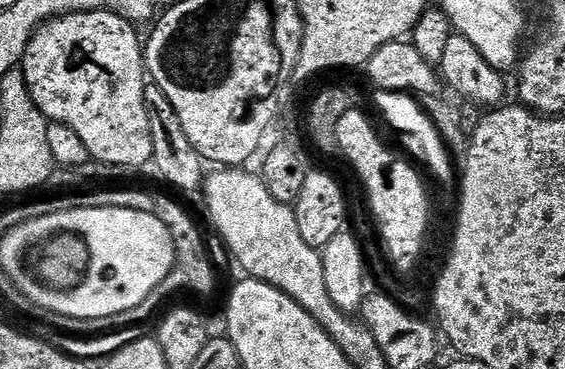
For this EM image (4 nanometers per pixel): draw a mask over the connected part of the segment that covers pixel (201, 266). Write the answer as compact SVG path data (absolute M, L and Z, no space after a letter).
M107 187L104 189L104 191L51 191L48 193L48 195L39 195L36 194L34 197L36 199L31 199L28 201L27 204L24 205L23 207L23 215L27 217L34 217L36 215L48 215L49 213L57 213L58 211L68 211L69 209L85 209L86 207L112 207L113 209L137 209L141 213L149 213L153 217L157 217L162 223L167 226L169 229L169 233L173 237L173 241L175 242L175 264L173 265L171 272L167 277L165 277L165 281L161 281L161 285L157 285L157 289L153 289L153 293L149 293L149 297L145 297L145 301L141 301L141 305L137 305L133 309L125 309L125 313L113 313L113 317L101 317L100 319L70 319L69 317L65 317L64 315L58 315L57 313L53 313L52 311L46 312L45 319L48 319L49 322L52 323L53 326L56 327L57 330L59 331L68 331L69 334L71 335L103 335L106 333L106 331L123 331L126 329L126 327L135 327L138 325L138 323L143 323L146 321L147 318L150 317L151 314L154 313L155 310L158 309L159 306L162 305L163 299L167 299L170 297L170 295L175 295L178 293L178 291L192 291L193 294L195 295L207 295L210 293L211 290L214 289L215 287L215 267L213 264L211 264L211 259L209 256L207 256L207 247L205 244L203 244L203 235L201 232L199 232L199 227L197 224L194 223L193 220L190 219L189 216L187 216L187 211L185 208L182 207L181 204L179 203L174 203L173 200L170 199L169 196L167 195L154 195L153 192L151 191L138 191L137 188L131 187L128 189L128 191L122 191L121 188L119 187Z

